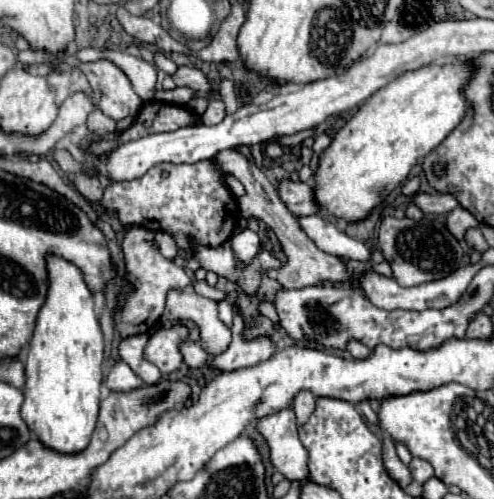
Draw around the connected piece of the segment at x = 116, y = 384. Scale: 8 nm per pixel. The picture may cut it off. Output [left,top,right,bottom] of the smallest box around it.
[105,362,143,392]

